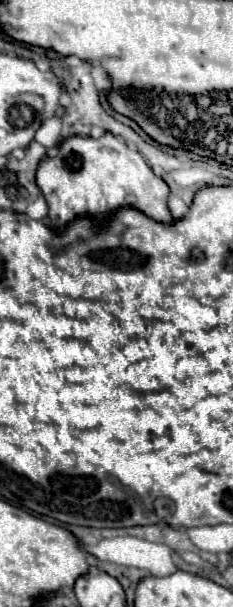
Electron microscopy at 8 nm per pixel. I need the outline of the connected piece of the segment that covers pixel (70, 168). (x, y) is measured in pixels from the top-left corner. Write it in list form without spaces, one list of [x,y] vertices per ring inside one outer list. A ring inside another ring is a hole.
[[[106,134],[100,140],[72,136],[56,158],[44,158],[36,172],[36,184],[48,202],[50,228],[62,232],[74,218],[90,216],[92,220],[106,218],[118,208],[136,208],[156,222],[170,224],[172,214],[166,206],[168,184],[158,178],[144,162],[140,152],[130,150],[124,142]]]

